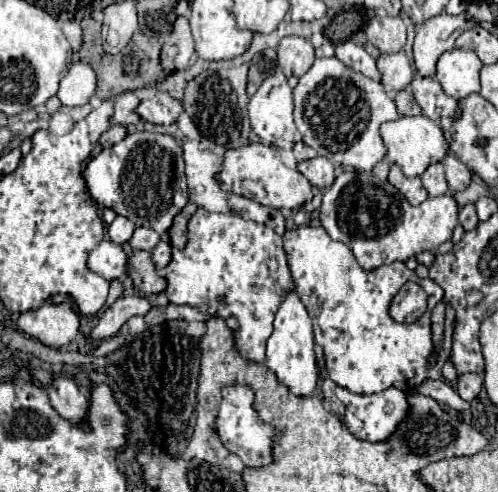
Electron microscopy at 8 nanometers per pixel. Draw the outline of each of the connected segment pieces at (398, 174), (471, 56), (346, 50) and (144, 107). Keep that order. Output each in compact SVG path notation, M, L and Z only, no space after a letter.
M396 164L390 166L388 182L390 182L412 206L416 206L416 204L420 204L420 202L424 202L424 200L428 198L428 192L424 190L422 180L420 180L418 176L416 176L416 178L404 176L404 172L402 172Z
M450 50L444 52L436 64L436 80L448 96L462 100L464 96L480 92L480 68L482 62L476 52Z
M346 40L344 44L336 44L336 58L342 60L352 70L362 72L364 76L380 82L380 70L376 68L376 60L362 46L354 44L352 40Z
M158 90L150 100L142 100L136 108L136 114L150 124L172 124L184 112L182 102L172 98L168 92Z

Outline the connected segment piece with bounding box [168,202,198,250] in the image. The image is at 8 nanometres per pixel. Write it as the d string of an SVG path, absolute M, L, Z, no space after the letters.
M188 202L182 210L180 210L180 214L174 218L174 224L172 224L172 228L168 230L168 234L170 234L170 244L172 246L176 246L176 248L184 248L186 246L186 242L188 242L188 238L186 238L186 226L188 226L188 220L190 220L190 216L196 212L196 204L192 204L192 202Z

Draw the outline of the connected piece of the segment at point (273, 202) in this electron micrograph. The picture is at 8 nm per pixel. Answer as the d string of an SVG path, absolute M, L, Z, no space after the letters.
M248 144L242 148L228 150L224 156L224 168L218 174L218 182L230 192L244 194L264 206L272 206L278 210L296 210L310 202L314 196L314 188L308 178L302 176L298 170L290 170L288 166L284 166L276 150L266 144Z

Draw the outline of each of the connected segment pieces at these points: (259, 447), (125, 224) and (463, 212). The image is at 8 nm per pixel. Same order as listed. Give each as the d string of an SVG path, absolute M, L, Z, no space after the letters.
M230 384L222 388L222 402L220 402L220 412L216 418L216 434L224 448L236 456L242 458L242 462L248 468L262 468L272 462L272 438L274 430L272 424L262 422L260 414L254 408L254 392L246 384Z
M116 216L116 220L108 226L110 240L116 242L116 244L124 244L124 242L128 242L128 240L132 238L134 228L136 228L136 226L134 226L128 218L124 218L124 216Z
M466 204L466 206L462 206L460 212L458 212L458 220L460 220L460 224L464 226L464 230L472 230L472 228L476 228L476 224L478 224L478 216L476 216L476 208L474 208L474 204Z

